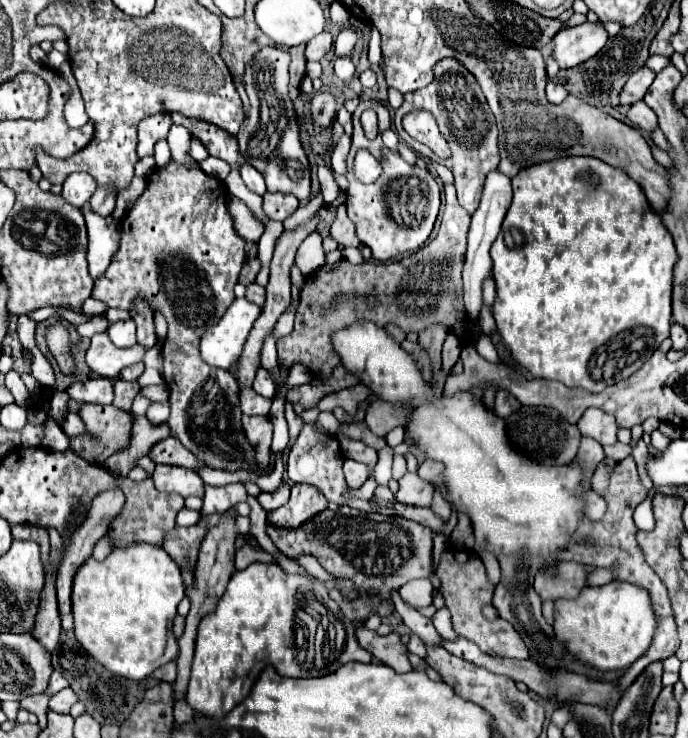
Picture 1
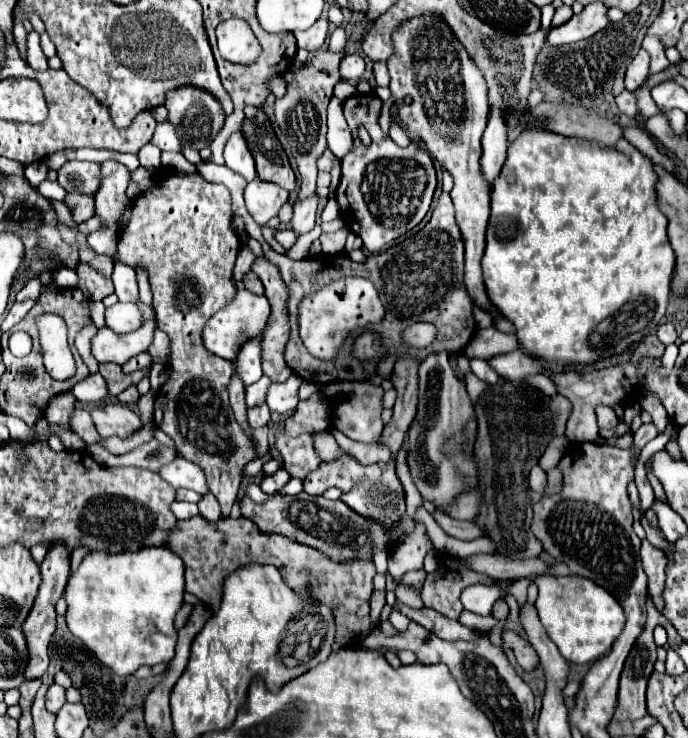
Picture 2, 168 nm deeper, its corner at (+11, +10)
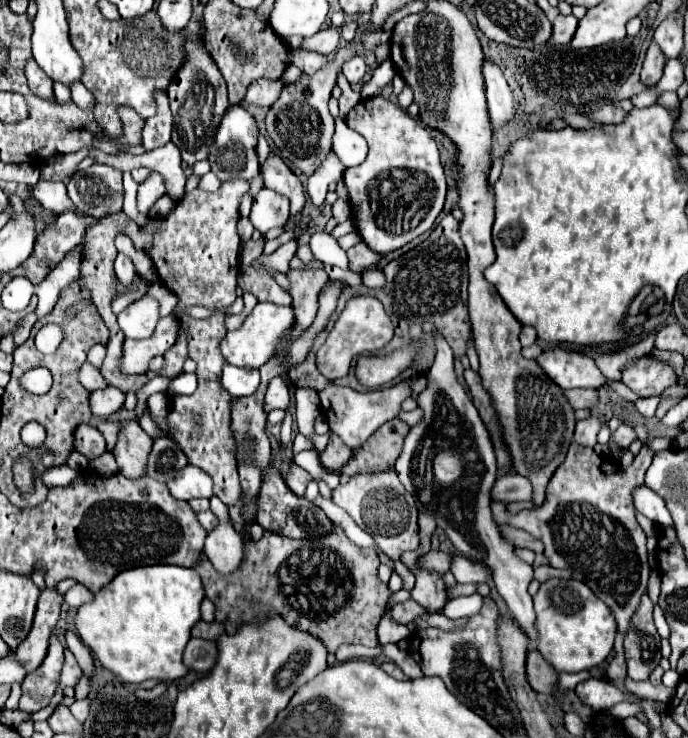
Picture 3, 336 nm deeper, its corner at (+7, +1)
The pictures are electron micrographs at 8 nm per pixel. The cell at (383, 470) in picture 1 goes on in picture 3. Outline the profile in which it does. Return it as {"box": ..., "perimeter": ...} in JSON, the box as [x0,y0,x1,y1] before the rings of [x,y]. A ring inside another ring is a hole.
{"box":[319,380,411,448],"perimeter":[[[403,380],[385,390],[371,390],[371,392],[357,392],[353,388],[327,384],[325,390],[319,392],[321,410],[323,410],[323,416],[327,416],[331,432],[339,434],[343,438],[343,442],[351,448],[361,446],[379,426],[397,418],[397,414],[401,412],[401,402],[409,396],[411,396],[409,380]]]}

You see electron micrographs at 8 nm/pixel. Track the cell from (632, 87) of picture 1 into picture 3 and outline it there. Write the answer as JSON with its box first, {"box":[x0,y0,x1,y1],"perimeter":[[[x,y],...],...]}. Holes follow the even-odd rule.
{"box":[641,42,667,86],"perimeter":[[[651,42],[649,48],[647,48],[647,54],[645,54],[645,62],[643,62],[643,72],[641,72],[641,80],[647,84],[647,86],[655,86],[661,76],[663,76],[663,66],[665,66],[667,58],[665,54],[661,54],[661,48]]]}

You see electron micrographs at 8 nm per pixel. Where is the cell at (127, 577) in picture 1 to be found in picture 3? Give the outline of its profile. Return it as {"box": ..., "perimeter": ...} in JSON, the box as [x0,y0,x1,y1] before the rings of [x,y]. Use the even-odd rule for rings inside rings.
{"box":[75,564,203,682],"perimeter":[[[155,564],[131,568],[117,574],[91,604],[83,604],[75,616],[77,634],[83,644],[91,648],[95,658],[103,668],[111,670],[121,682],[143,682],[143,680],[179,680],[189,668],[183,664],[183,650],[191,638],[191,628],[201,620],[199,606],[203,594],[203,584],[193,568],[181,568],[171,564]]]}

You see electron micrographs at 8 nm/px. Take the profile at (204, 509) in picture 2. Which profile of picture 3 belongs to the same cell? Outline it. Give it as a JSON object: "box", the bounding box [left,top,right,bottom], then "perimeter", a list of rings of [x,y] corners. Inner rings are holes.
{"box":[205,498,243,574],"perimeter":[[[211,498],[211,510],[219,518],[219,526],[213,528],[205,540],[205,556],[219,574],[233,574],[243,558],[243,540],[231,526],[227,506],[219,498]]]}

